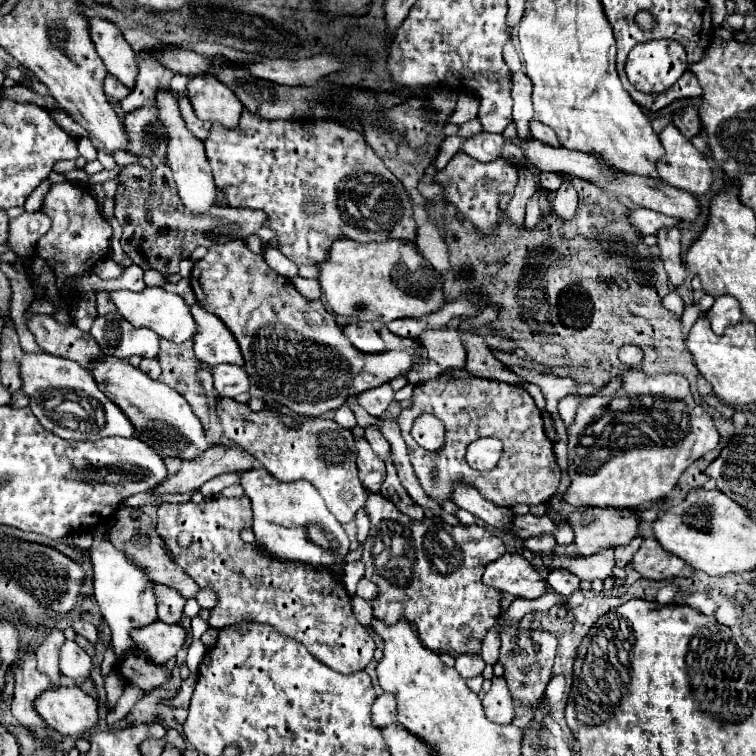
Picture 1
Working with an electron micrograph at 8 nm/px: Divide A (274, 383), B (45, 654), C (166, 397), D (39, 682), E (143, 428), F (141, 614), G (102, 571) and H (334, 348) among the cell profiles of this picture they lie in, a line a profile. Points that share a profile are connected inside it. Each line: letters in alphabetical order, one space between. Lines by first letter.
A H
B
C E
D
F G

